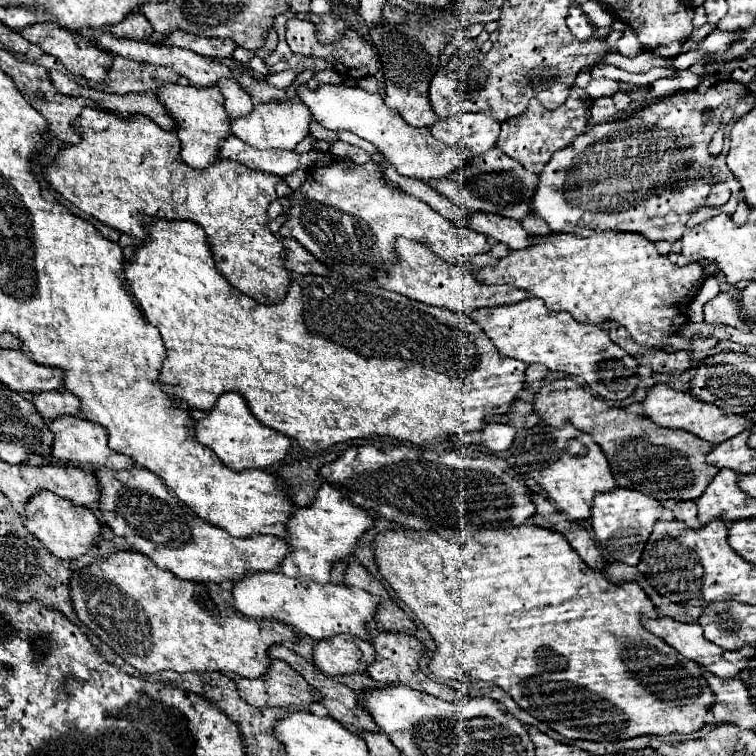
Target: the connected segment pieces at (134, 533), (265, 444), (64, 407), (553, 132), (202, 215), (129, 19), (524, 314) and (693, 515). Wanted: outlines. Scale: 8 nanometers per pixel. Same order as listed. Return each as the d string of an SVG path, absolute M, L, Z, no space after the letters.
M101 467L99 483L99 515L113 535L127 539L127 545L147 555L157 567L171 571L187 581L235 581L245 573L277 571L277 563L289 553L285 541L273 535L233 537L225 529L215 527L195 515L177 495L145 467L115 471Z
M223 393L215 407L195 425L197 443L209 447L229 469L263 469L273 463L279 463L289 451L289 437L277 433L271 427L265 427L253 417L245 399L239 393Z
M67 389L33 393L31 401L35 409L41 413L41 417L47 421L59 415L77 415L79 413L79 399L73 393L69 393Z
M573 87L569 99L565 101L565 107L557 107L555 111L543 111L543 113L531 113L529 109L515 117L515 119L509 119L501 125L501 133L499 133L499 139L497 139L497 147L517 159L521 165L525 165L527 171L531 173L541 173L541 167L545 167L545 163L549 163L551 155L563 147L567 147L569 143L573 143L575 137L579 137L585 127L587 127L587 107L591 105L589 97L585 95L585 89L579 89L579 87Z
M85 107L83 115L79 115L73 123L73 129L81 135L77 145L65 145L53 163L43 167L43 175L47 183L61 193L67 201L71 201L83 213L99 219L101 223L119 229L121 233L143 239L145 227L143 221L149 219L187 219L203 227L207 233L209 247L213 251L217 271L227 279L229 285L239 289L241 293L253 297L259 303L277 303L283 299L287 285L291 281L291 273L283 265L283 247L279 239L269 231L267 223L267 207L275 199L287 197L293 191L287 187L285 179L261 171L253 171L237 161L219 159L207 169L193 169L179 159L177 135L157 127L149 117L143 115L127 115L121 117L117 113L109 113L97 107Z
M133 11L129 13L123 23L115 23L109 27L109 33L115 35L115 37L125 37L125 39L137 39L137 41L143 41L147 39L151 33L153 33L153 27L151 23L145 19L143 13L139 11Z
M537 297L523 299L509 307L481 307L473 309L471 319L493 341L497 351L505 357L523 363L541 363L551 371L583 377L587 387L605 399L625 399L637 387L637 361L615 345L609 335L595 323L581 323L569 313L553 313Z
M661 501L665 507L669 507L673 513L675 513L675 519L681 519L685 521L687 525L691 527L701 527L699 519L697 519L697 507L693 501Z

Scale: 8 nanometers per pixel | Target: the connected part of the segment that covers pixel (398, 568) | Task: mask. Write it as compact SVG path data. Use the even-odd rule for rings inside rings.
M519 525L513 529L480 528L472 535L460 535L455 529L393 529L377 533L373 543L373 557L377 563L379 573L383 579L393 587L397 597L417 615L417 619L427 627L433 641L437 643L437 651L429 661L429 669L435 677L441 679L457 679L463 681L465 677L481 679L495 683L503 691L507 691L513 701L531 713L535 719L547 723L553 731L567 739L589 739L589 741L619 741L629 739L637 735L669 735L669 733L695 733L705 725L703 715L709 709L709 703L713 703L713 693L709 691L709 685L705 685L705 679L701 675L701 667L693 663L691 659L679 655L673 647L669 647L663 639L649 633L639 617L645 613L647 617L657 617L655 605L649 603L649 597L635 581L625 583L611 583L607 581L599 571L591 569L581 561L581 557L573 551L573 547L567 543L567 539L551 529L537 527L537 525ZM555 681L567 681L569 687L551 687Z

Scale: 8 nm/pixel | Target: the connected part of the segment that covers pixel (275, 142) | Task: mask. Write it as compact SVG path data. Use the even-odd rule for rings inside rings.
M297 99L289 101L269 101L269 103L257 103L253 105L253 111L243 117L231 119L231 131L245 143L257 147L257 149L289 149L293 151L295 145L309 135L309 121L311 111L305 107L305 103Z

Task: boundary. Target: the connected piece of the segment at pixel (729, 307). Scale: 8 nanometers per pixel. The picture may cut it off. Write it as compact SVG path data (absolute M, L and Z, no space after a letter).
M719 293L713 301L705 303L703 311L705 311L705 323L725 323L725 325L749 331L747 321L737 311L737 303L735 299L731 299L729 293Z

